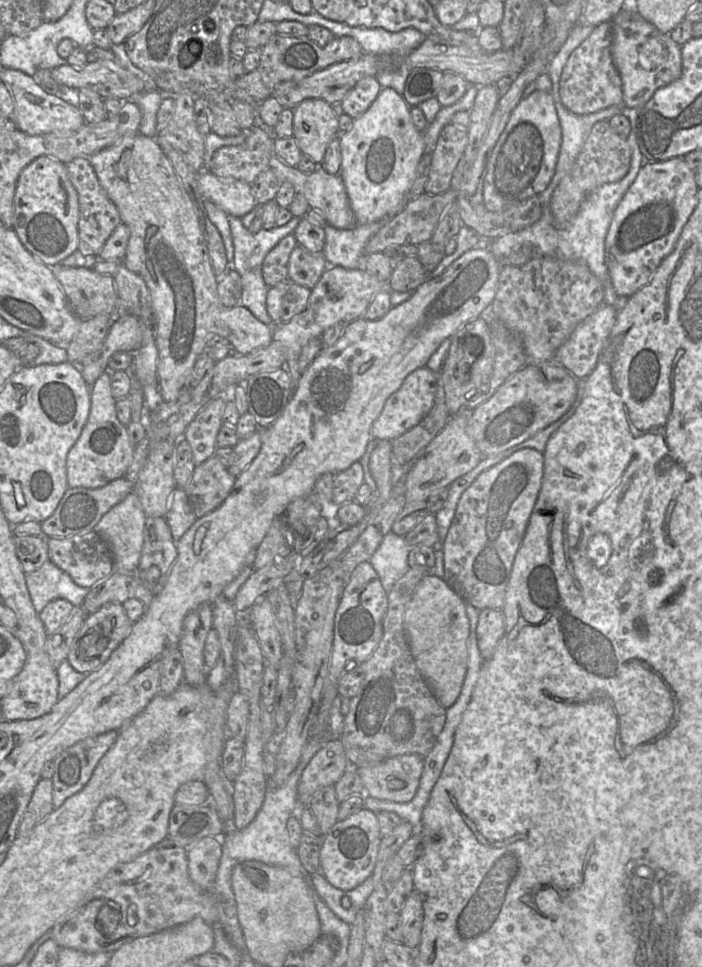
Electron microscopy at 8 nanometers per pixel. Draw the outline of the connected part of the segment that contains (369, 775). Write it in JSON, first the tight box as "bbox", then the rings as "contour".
{"bbox":[356,754,424,803],"contour":[[[417,754],[385,759],[377,764],[356,768],[368,796],[405,803],[415,796],[423,772],[424,760]]]}

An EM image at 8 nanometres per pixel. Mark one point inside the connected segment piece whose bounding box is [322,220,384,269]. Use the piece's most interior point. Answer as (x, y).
(344, 248)

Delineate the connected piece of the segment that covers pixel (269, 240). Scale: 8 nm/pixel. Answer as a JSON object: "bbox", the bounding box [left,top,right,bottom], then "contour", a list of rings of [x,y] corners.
{"bbox":[228,216,301,325],"contour":[[[228,216],[232,243],[234,247],[234,256],[232,267],[241,277],[242,293],[240,297],[240,305],[246,307],[251,313],[262,323],[274,325],[266,308],[268,287],[262,276],[262,264],[266,255],[286,236],[293,234],[301,221],[301,217],[294,217],[285,225],[274,227],[269,230],[261,229],[259,232],[253,233],[247,230],[240,218]]]}

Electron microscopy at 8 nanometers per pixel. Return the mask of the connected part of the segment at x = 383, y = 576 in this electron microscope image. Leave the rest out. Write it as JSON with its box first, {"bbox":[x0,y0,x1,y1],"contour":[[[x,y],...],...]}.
{"bbox":[369,532,410,593],"contour":[[[389,532],[369,559],[383,588],[388,593],[394,583],[410,568],[410,546],[404,536]]]}

